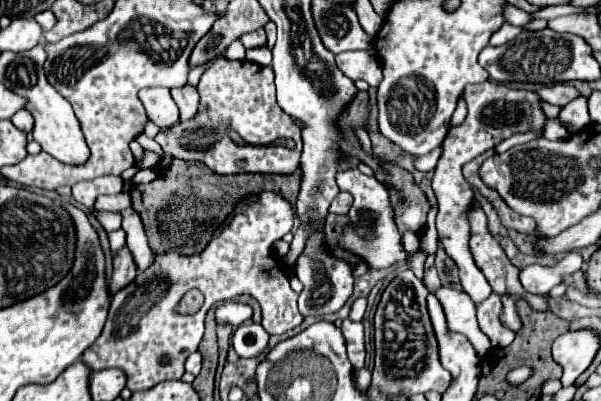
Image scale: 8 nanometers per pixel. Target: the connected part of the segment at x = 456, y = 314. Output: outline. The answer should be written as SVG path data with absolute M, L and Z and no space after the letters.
M439 288L435 294L443 306L445 318L447 318L447 328L451 332L459 332L471 340L471 344L479 350L479 356L483 356L489 348L491 342L489 338L479 330L477 324L477 310L475 302L469 298L467 292L455 290L455 288Z

